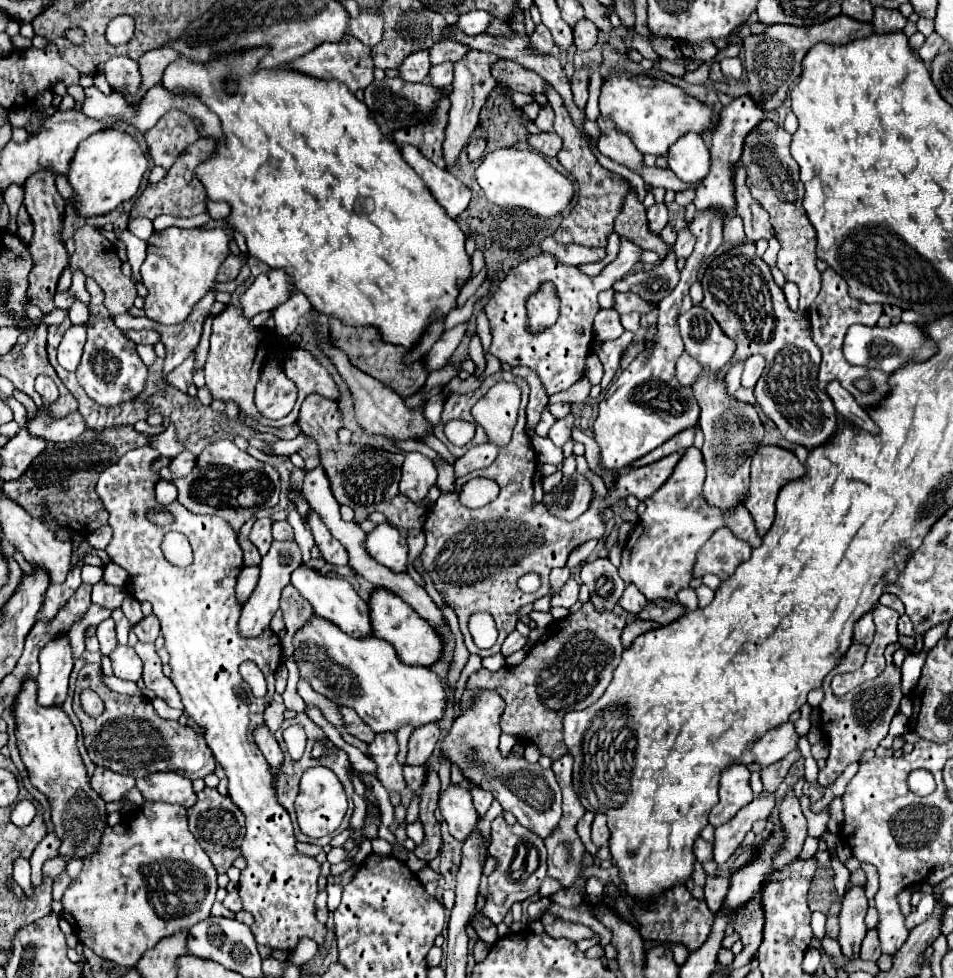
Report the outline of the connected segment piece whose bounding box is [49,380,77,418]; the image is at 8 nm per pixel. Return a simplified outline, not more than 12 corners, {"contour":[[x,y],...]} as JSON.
{"contour":[[59,380],[59,398],[49,410],[59,418],[77,410],[77,400]]}

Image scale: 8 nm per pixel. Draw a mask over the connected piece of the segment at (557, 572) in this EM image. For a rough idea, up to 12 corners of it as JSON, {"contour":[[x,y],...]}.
{"contour":[[566,565],[553,569],[549,575],[552,592],[559,592],[570,578]]}

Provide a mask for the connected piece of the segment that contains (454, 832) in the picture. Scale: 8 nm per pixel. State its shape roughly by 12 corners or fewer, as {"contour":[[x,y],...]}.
{"contour":[[449,786],[439,808],[455,840],[465,842],[475,830],[469,790]]}

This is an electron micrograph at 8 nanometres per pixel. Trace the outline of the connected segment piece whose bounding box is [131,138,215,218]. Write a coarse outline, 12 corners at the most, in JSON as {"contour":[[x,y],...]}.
{"contour":[[199,138],[167,176],[149,184],[131,216],[193,218],[205,212],[195,168],[215,154]]}

